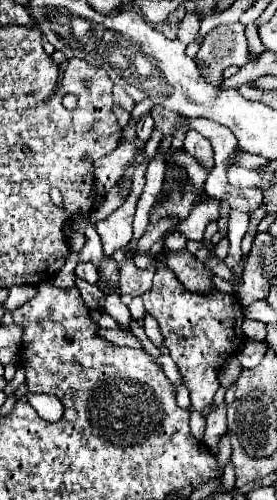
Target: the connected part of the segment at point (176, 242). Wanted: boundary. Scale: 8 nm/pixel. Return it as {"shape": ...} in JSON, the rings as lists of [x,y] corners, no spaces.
{"shape":[[[173,232],[165,238],[165,246],[167,246],[167,250],[183,250],[187,246],[187,236]]]}

